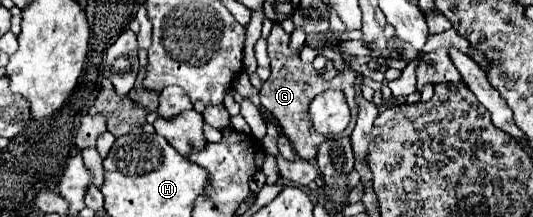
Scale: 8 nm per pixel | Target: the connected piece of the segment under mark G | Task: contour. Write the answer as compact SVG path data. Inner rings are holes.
M274 24L272 26L272 32L268 36L268 58L270 58L270 64L272 64L272 74L270 78L262 84L262 90L260 90L260 102L262 102L262 108L266 108L266 112L278 122L278 126L282 128L282 132L290 138L298 158L302 160L308 160L308 162L314 162L316 158L316 152L318 152L318 146L328 140L326 136L318 134L314 128L310 128L310 118L308 118L308 106L312 102L312 98L328 88L332 90L342 90L344 96L346 96L346 102L350 104L351 110L351 124L348 129L343 133L343 137L350 136L354 126L356 124L356 118L358 116L358 108L356 106L354 98L354 72L352 70L344 70L342 74L338 74L336 78L332 80L324 80L314 68L312 64L304 64L296 52L292 52L288 48L288 32L284 32L284 28L280 24Z

